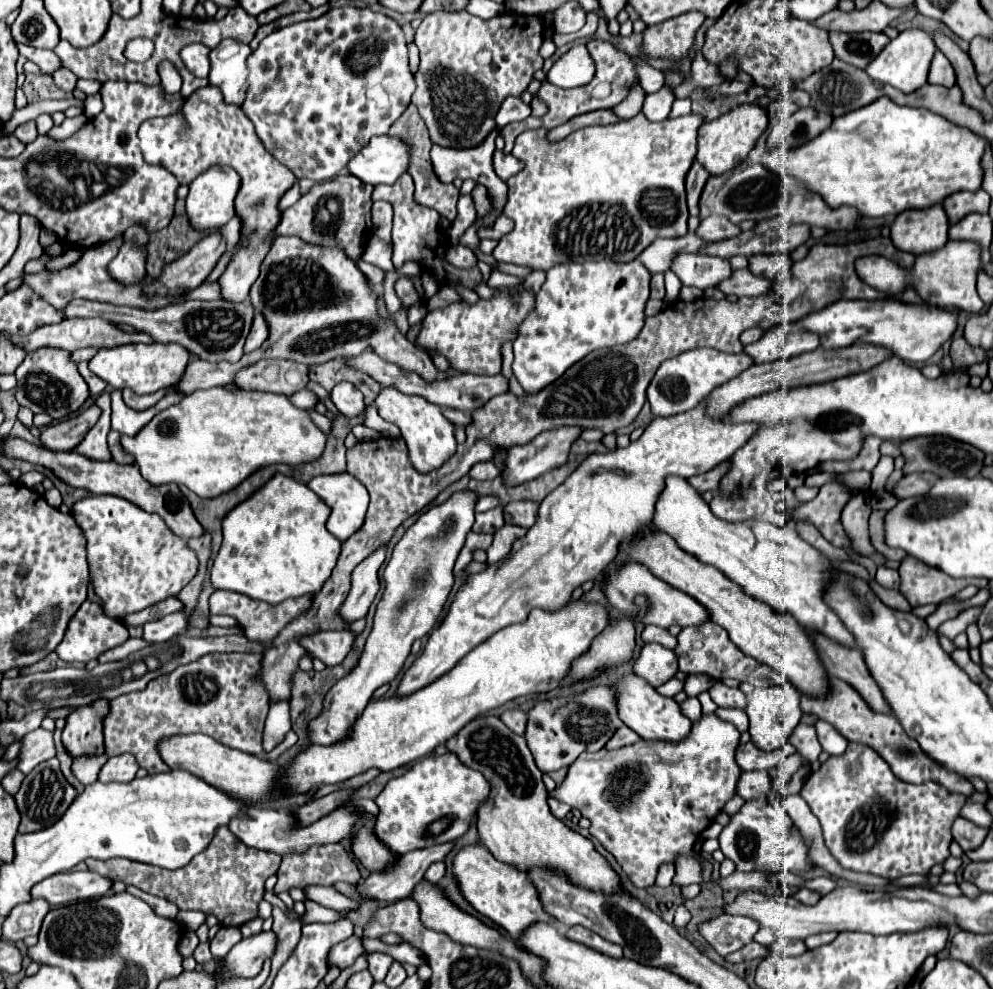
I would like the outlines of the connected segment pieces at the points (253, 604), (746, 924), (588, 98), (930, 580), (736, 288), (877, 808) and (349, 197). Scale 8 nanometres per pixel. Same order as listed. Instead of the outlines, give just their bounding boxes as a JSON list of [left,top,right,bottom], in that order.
[[209,590,311,644],[701,914,759,958],[501,40,639,154],[901,556,973,608],[717,270,773,296],[801,742,967,880],[277,174,373,260]]

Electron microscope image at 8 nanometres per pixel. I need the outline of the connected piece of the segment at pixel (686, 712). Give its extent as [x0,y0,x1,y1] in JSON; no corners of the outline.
[679,698,701,722]

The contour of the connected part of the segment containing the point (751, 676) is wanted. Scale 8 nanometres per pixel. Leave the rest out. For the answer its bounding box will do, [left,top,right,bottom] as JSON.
[673,622,787,688]

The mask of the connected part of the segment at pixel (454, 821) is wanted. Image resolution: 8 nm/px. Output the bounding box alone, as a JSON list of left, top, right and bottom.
[375,752,489,856]

